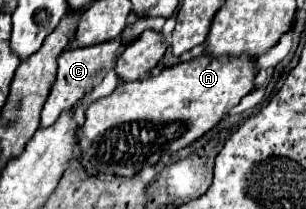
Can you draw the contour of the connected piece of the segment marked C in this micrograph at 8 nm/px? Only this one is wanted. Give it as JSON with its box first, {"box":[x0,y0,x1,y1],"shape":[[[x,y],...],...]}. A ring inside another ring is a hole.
{"box":[41,39,121,127],"shape":[[[113,39],[113,41],[91,45],[91,47],[67,49],[67,51],[63,51],[59,55],[59,59],[57,59],[57,77],[55,77],[55,81],[51,85],[49,97],[47,97],[47,101],[43,105],[43,111],[41,111],[41,127],[53,125],[63,111],[71,109],[81,97],[85,97],[95,85],[101,83],[105,73],[115,67],[119,47],[121,47],[121,41]]]}

